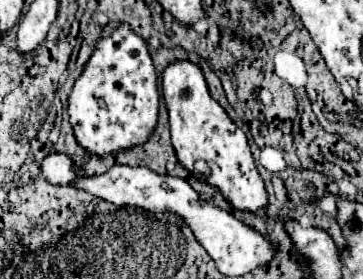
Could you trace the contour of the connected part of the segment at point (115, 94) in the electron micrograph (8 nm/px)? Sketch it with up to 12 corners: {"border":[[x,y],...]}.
{"border":[[122,24],[72,88],[74,138],[100,158],[158,124],[148,46]]}

